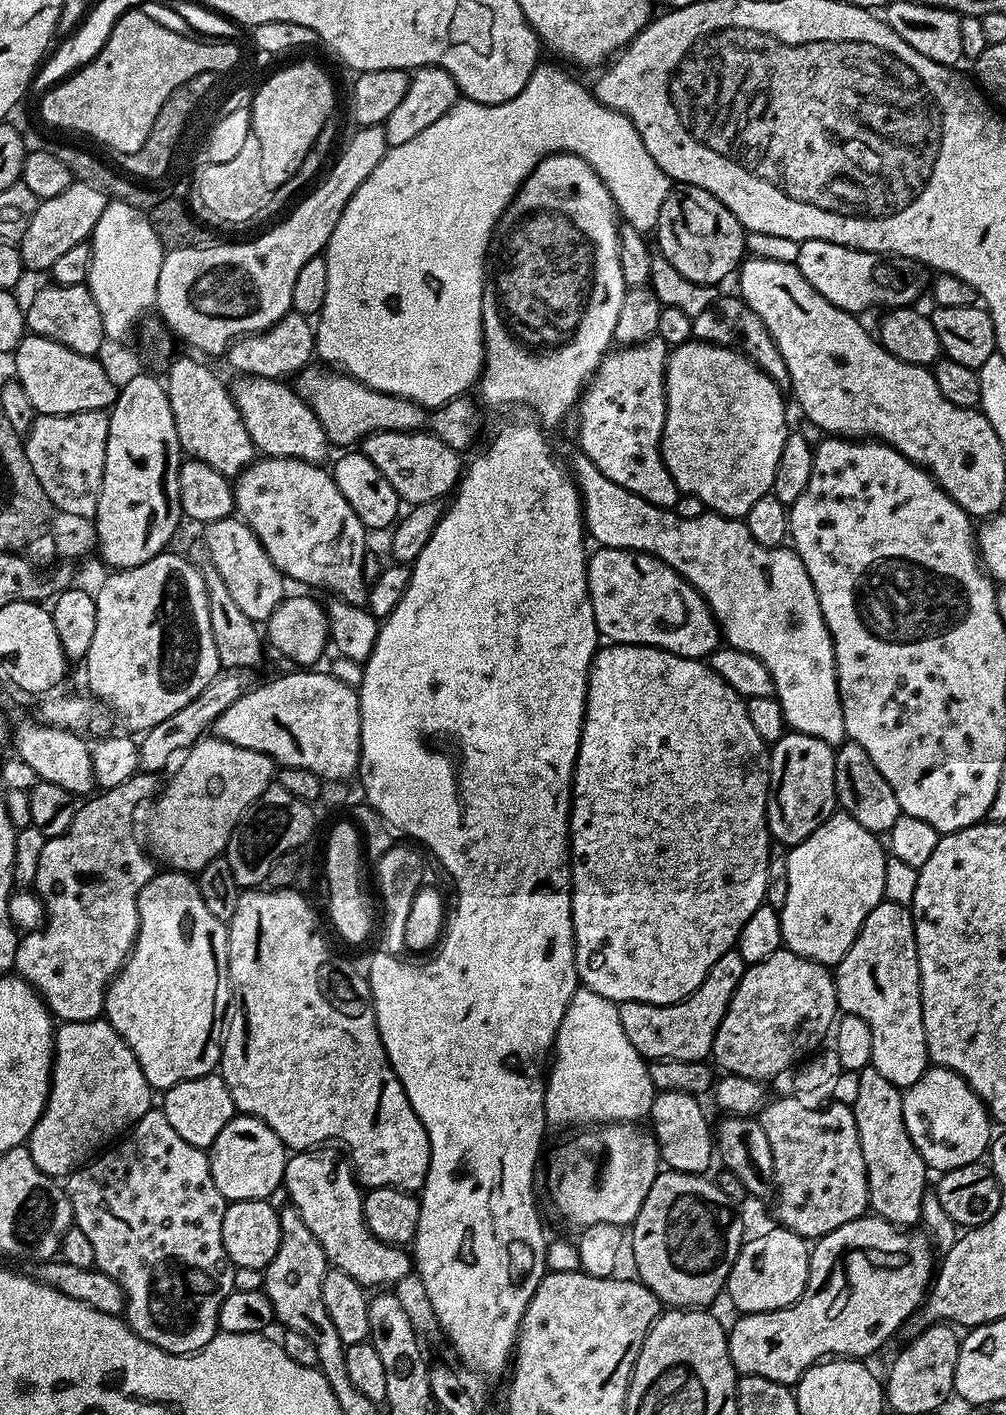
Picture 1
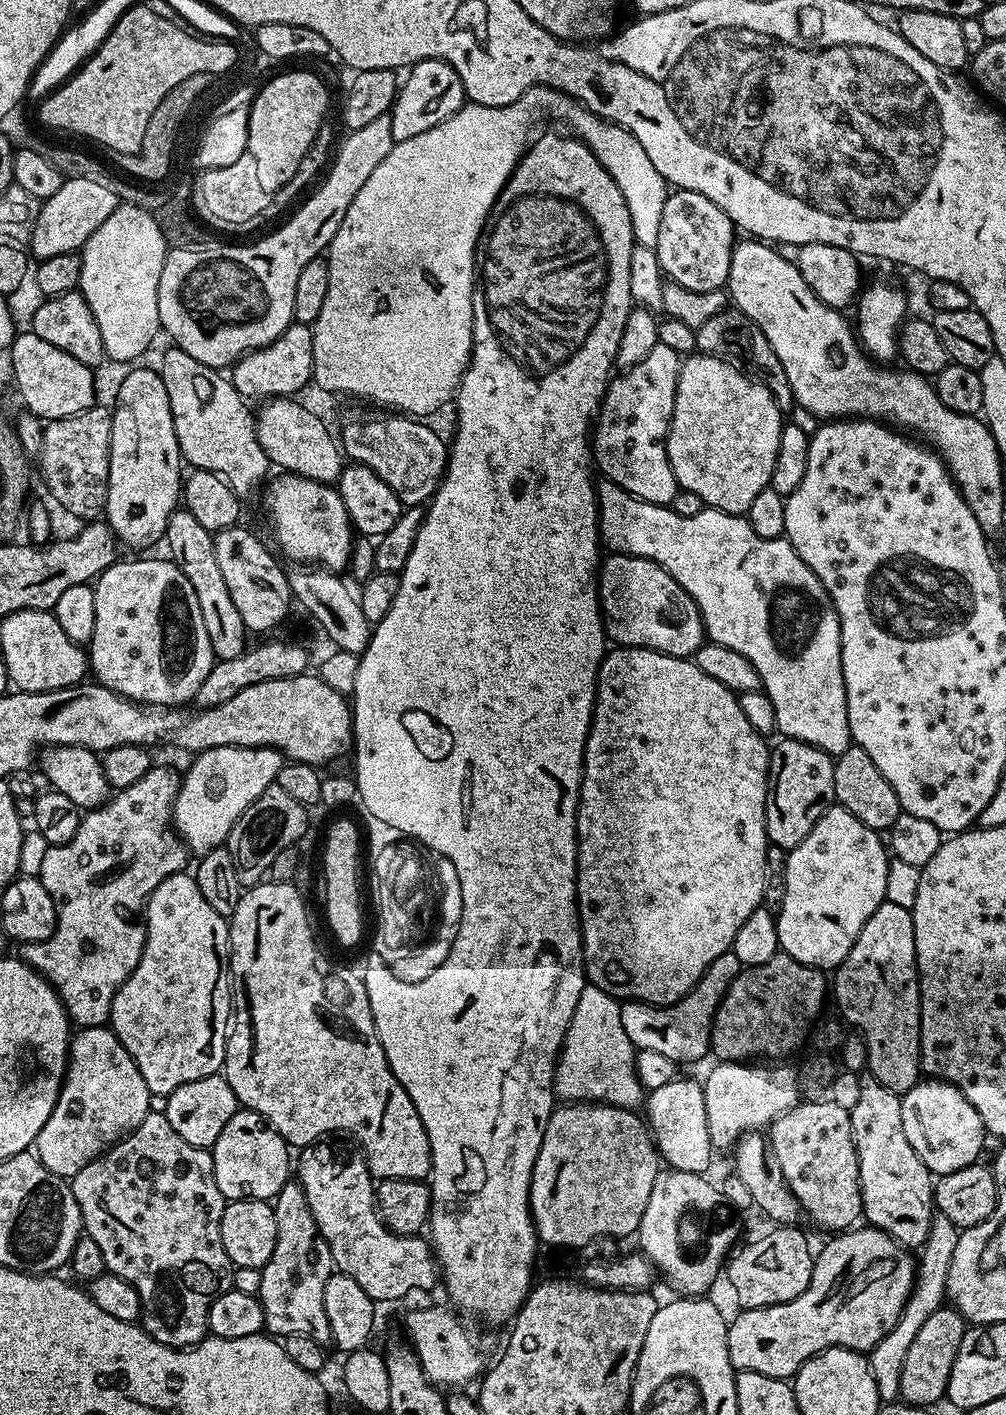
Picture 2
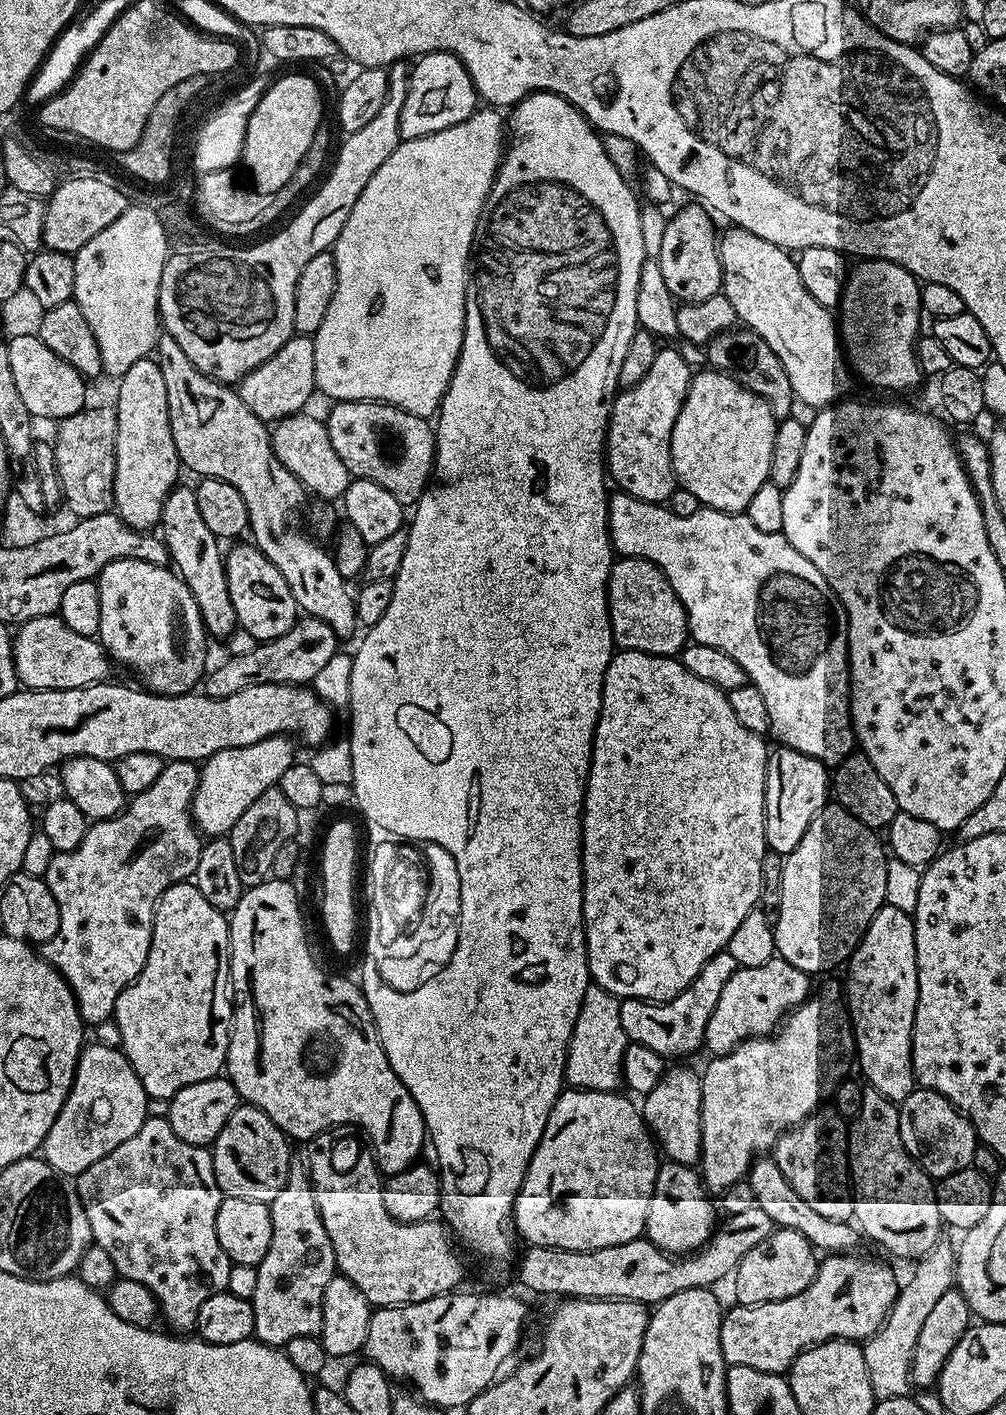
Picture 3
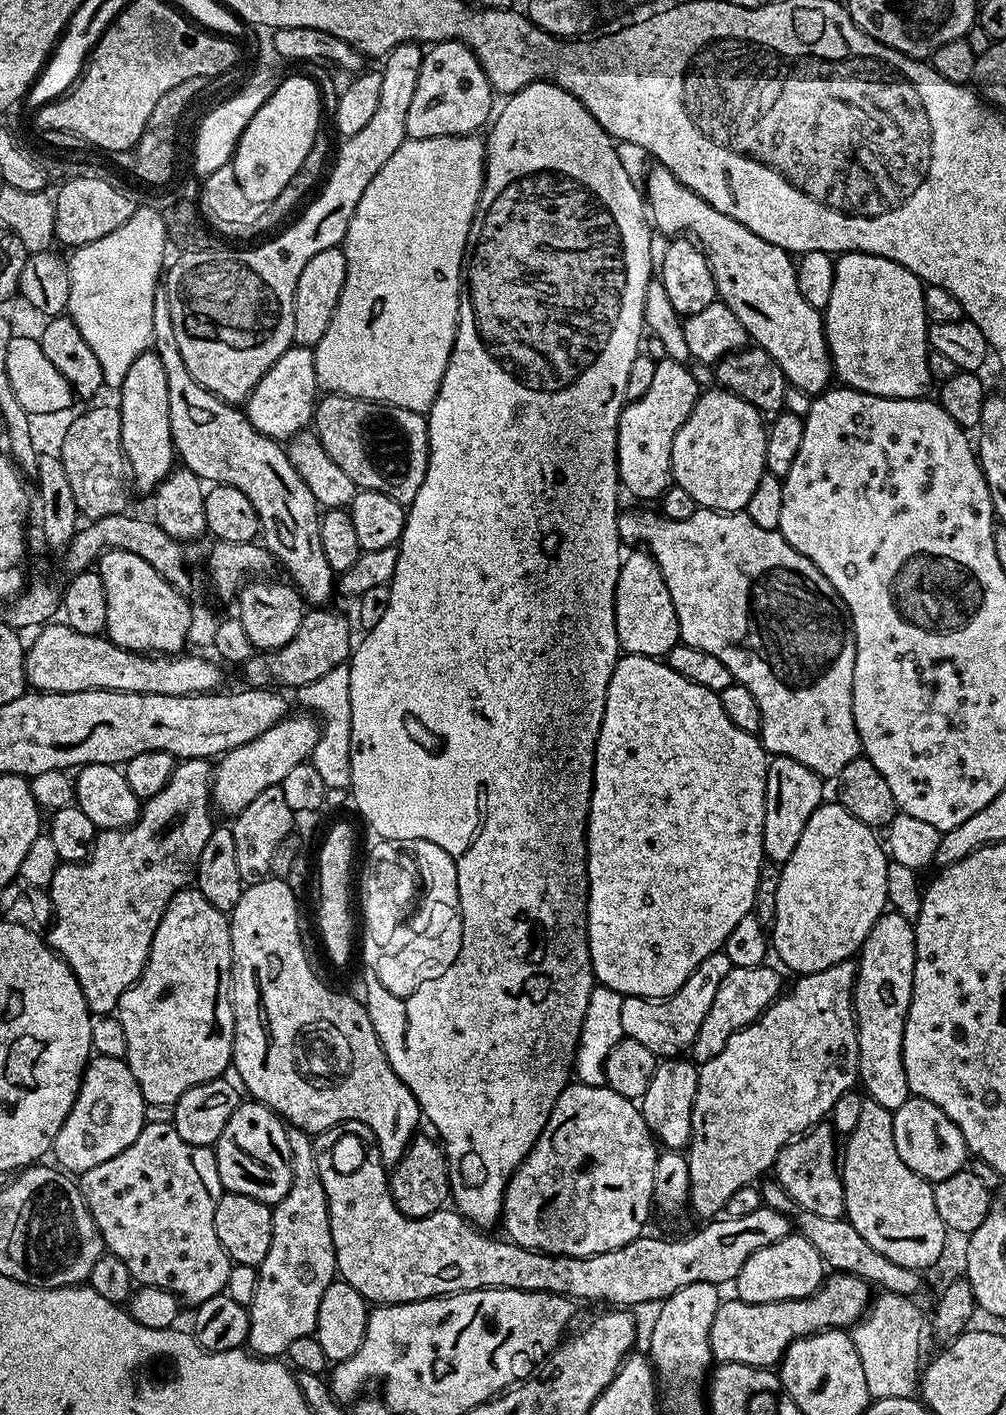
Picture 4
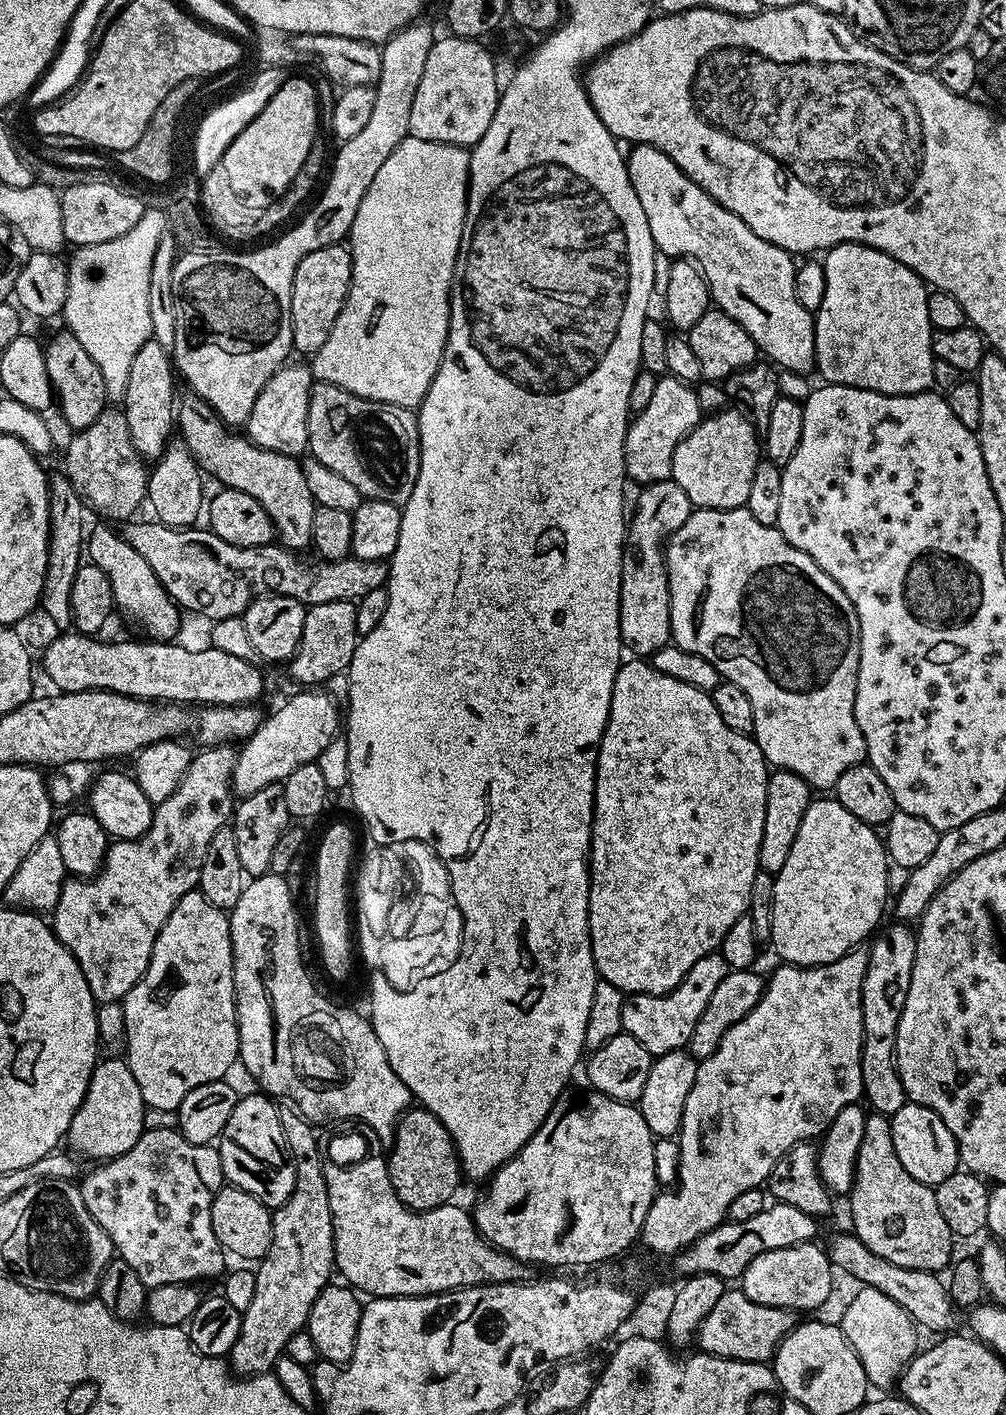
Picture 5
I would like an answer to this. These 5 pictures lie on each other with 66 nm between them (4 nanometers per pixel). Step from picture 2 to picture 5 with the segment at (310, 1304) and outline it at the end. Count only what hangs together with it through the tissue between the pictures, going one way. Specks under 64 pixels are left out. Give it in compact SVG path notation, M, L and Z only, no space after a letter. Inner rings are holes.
M281 1103L279 1110L282 1134L286 1134L286 1146L296 1167L294 1190L286 1203L272 1212L270 1250L255 1265L254 1298L242 1313L238 1342L234 1342L230 1353L230 1367L241 1378L271 1369L278 1355L276 1332L291 1334L307 1325L310 1306L314 1306L314 1298L333 1279L336 1262L334 1226L326 1194L326 1174L322 1174L322 1144L316 1141L317 1129L293 1104Z

